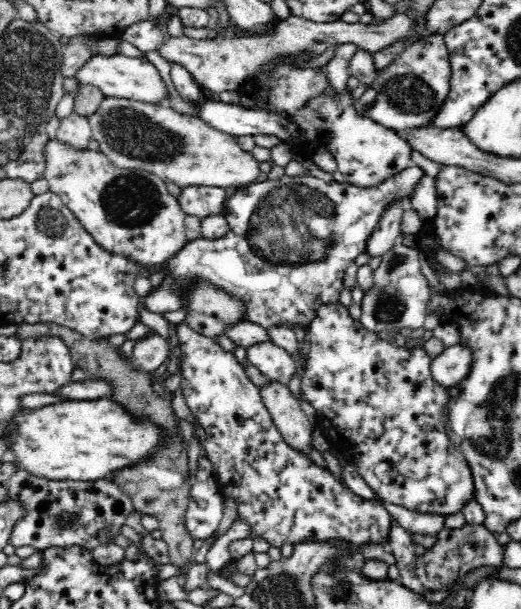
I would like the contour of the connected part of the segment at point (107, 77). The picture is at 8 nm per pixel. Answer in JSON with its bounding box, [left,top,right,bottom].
[75,55,167,104]

